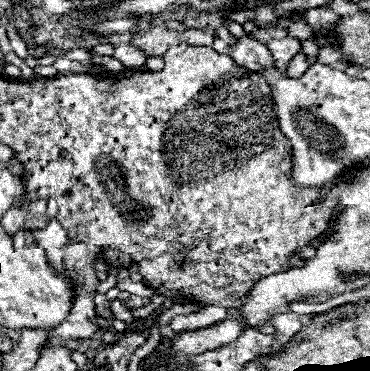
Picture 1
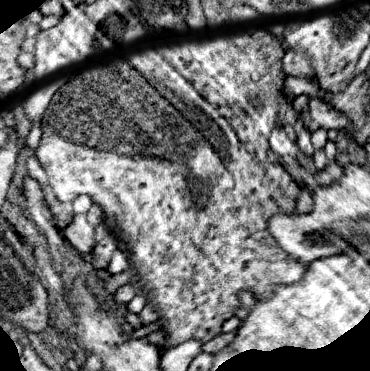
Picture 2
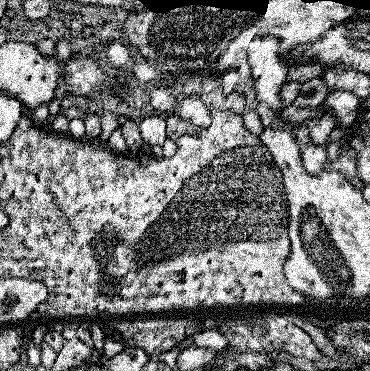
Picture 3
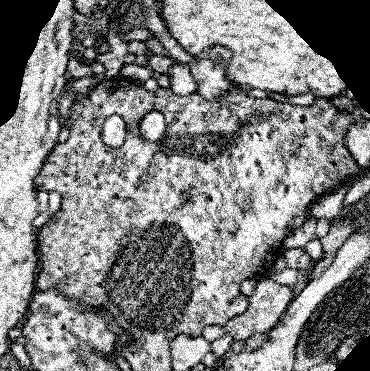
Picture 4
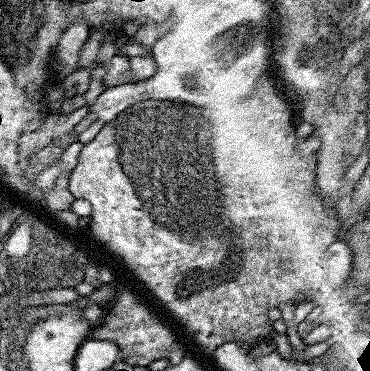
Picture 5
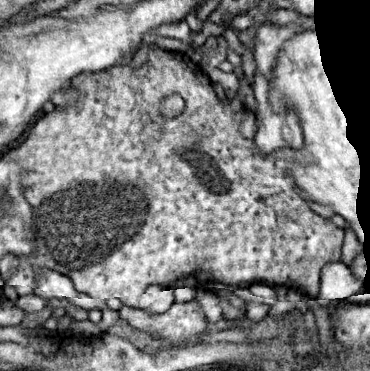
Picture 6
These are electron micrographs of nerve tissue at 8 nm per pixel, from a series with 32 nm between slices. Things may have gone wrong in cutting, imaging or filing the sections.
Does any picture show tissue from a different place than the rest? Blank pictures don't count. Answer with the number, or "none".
none

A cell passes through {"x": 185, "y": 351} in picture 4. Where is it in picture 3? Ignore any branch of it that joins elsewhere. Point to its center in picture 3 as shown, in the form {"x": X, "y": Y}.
{"x": 335, "y": 248}

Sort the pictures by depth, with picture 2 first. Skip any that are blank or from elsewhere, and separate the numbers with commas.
2, 3, 5, 1, 6, 4

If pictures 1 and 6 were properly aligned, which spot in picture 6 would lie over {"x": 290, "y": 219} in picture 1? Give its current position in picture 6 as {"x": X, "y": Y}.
{"x": 68, "y": 134}

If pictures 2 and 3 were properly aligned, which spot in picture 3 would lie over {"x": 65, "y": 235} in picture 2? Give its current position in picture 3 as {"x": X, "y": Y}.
{"x": 162, "y": 118}

